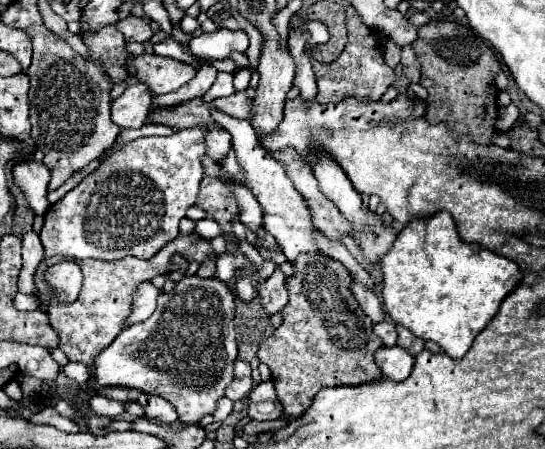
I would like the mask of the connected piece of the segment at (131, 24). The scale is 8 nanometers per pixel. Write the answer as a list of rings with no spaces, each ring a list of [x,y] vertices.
[[[127,17],[117,23],[117,29],[125,35],[125,41],[137,41],[145,43],[153,37],[153,29],[149,27],[149,21],[143,17]]]

